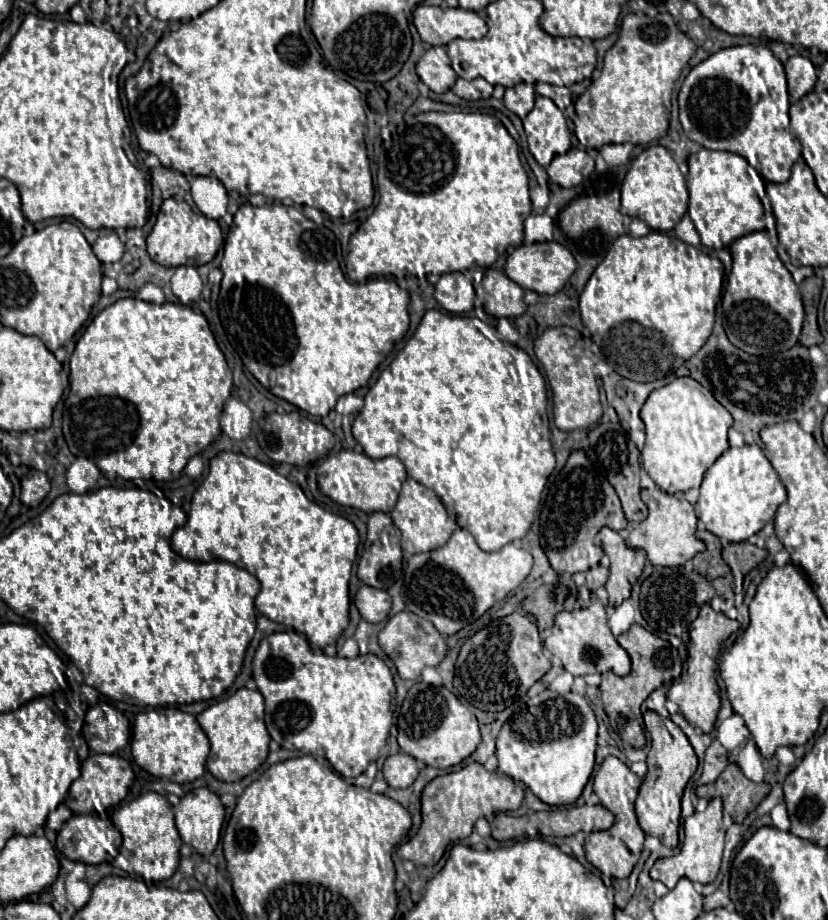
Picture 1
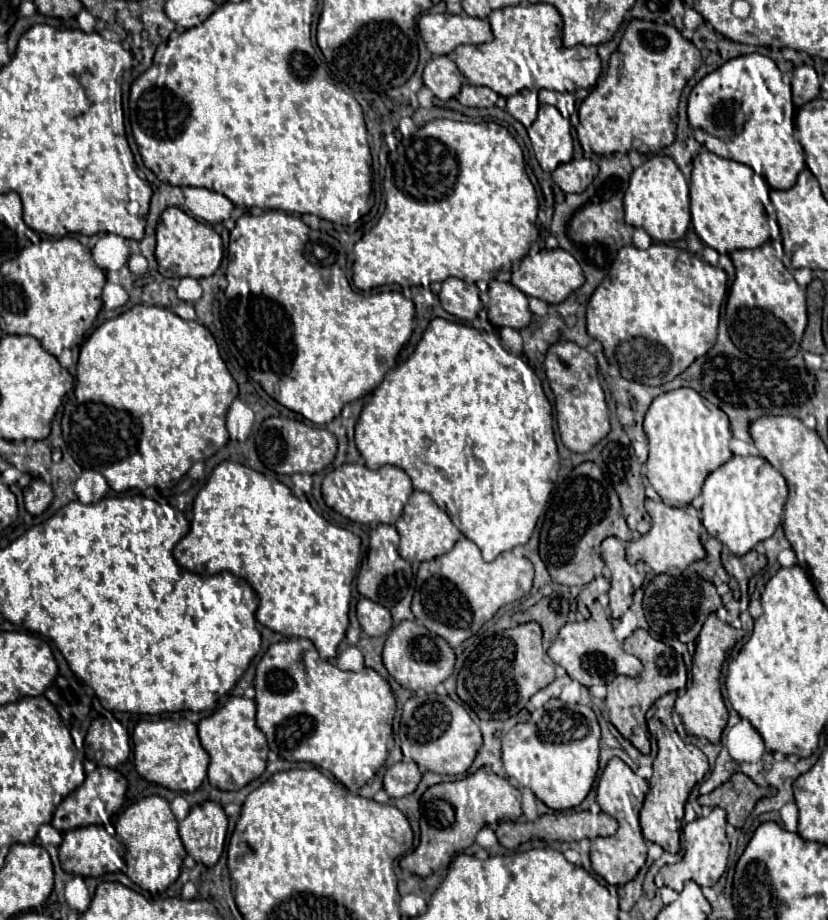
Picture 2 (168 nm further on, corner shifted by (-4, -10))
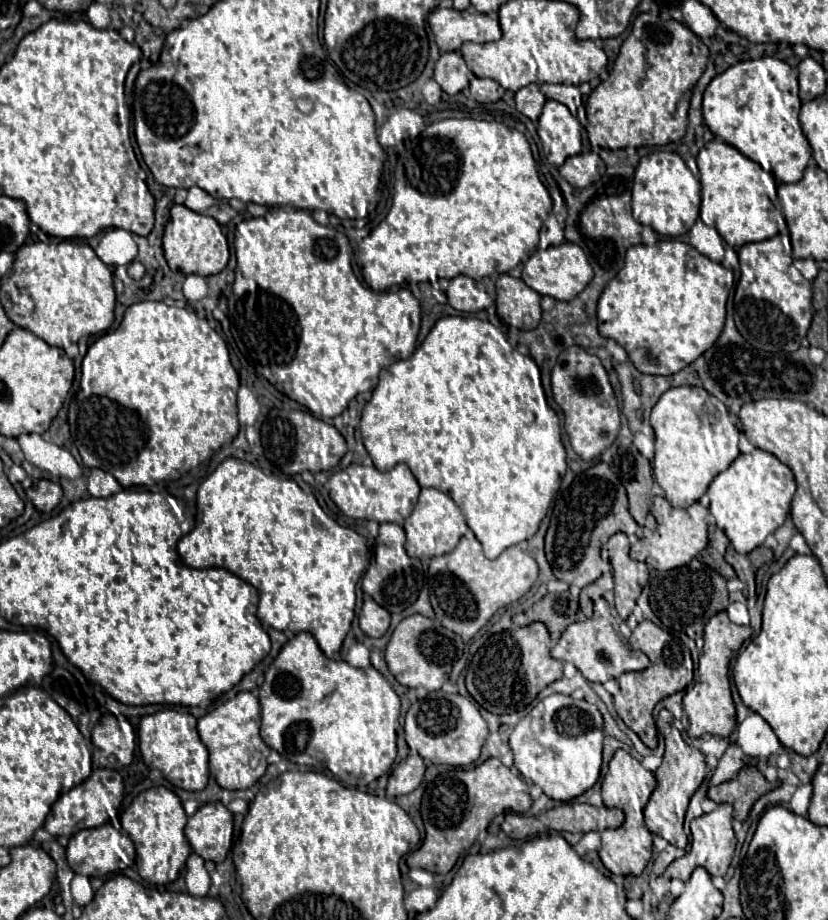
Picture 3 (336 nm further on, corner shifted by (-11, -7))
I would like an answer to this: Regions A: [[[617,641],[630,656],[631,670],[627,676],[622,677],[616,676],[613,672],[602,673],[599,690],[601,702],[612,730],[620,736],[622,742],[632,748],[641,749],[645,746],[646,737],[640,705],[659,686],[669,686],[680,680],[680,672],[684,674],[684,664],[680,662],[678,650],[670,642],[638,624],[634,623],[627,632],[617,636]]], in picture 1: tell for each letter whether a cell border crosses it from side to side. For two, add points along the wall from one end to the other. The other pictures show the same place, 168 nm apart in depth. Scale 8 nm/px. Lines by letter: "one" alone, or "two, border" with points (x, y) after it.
A: one

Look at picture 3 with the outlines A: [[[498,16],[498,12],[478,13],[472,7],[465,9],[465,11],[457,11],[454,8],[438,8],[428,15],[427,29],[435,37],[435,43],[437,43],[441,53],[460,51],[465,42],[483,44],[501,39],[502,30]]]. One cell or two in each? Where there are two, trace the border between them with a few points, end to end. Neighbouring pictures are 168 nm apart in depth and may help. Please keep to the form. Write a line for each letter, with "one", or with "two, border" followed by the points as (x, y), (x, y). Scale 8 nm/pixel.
A: one

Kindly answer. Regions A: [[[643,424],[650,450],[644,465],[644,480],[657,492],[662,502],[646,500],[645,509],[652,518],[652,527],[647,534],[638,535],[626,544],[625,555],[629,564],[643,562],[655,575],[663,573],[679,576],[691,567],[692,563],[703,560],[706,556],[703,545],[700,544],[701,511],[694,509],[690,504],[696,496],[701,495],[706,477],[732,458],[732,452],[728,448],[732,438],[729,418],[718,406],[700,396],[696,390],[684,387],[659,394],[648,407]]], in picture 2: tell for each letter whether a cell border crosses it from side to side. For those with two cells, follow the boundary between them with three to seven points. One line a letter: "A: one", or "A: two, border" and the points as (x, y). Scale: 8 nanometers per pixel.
A: two, border (662, 502), (677, 507), (689, 505)

